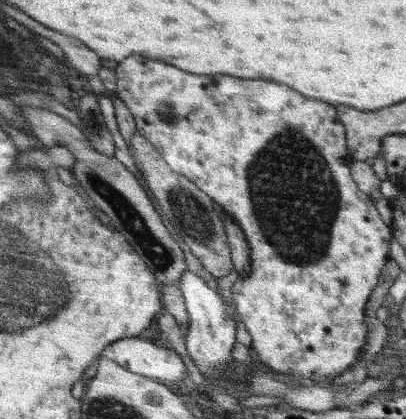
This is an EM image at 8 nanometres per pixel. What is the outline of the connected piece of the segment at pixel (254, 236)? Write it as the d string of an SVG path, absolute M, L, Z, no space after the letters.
M142 55L128 56L127 59L122 60L118 63L118 66L115 68L115 73L117 77L117 91L119 100L127 107L127 110L131 113L131 116L134 118L135 126L137 132L142 136L147 138L152 145L155 146L159 153L162 154L164 161L171 166L172 171L178 173L188 180L192 181L194 185L198 186L200 191L203 191L213 202L216 201L218 205L222 206L224 209L224 215L229 215L234 221L239 223L239 226L242 228L242 231L245 233L246 241L251 249L251 270L248 277L240 278L236 280L236 283L232 286L232 299L235 303L235 309L240 316L241 322L245 325L245 328L249 331L251 335L251 345L252 352L255 357L255 362L260 365L264 365L267 370L273 371L276 373L291 373L296 375L300 380L310 381L314 379L315 382L324 382L330 381L334 378L337 378L337 375L344 373L347 369L359 363L365 354L365 349L367 349L367 323L365 318L365 309L368 307L368 298L372 293L372 290L376 287L380 277L380 271L382 271L383 265L388 259L388 251L390 251L390 227L380 219L373 199L370 199L370 196L364 192L360 193L358 188L358 183L350 179L351 166L350 163L354 161L350 154L350 151L347 149L347 141L344 141L344 124L338 118L338 109L334 109L332 104L324 103L322 100L317 100L316 98L306 97L304 94L301 94L299 90L292 89L291 86L281 84L280 82L270 81L270 80L261 80L261 79L244 79L240 77L234 77L230 75L196 75L195 73L188 73L183 69L178 69L174 65L168 65L168 62L162 61L161 59L156 59L156 61L150 61L150 59L144 59Z

